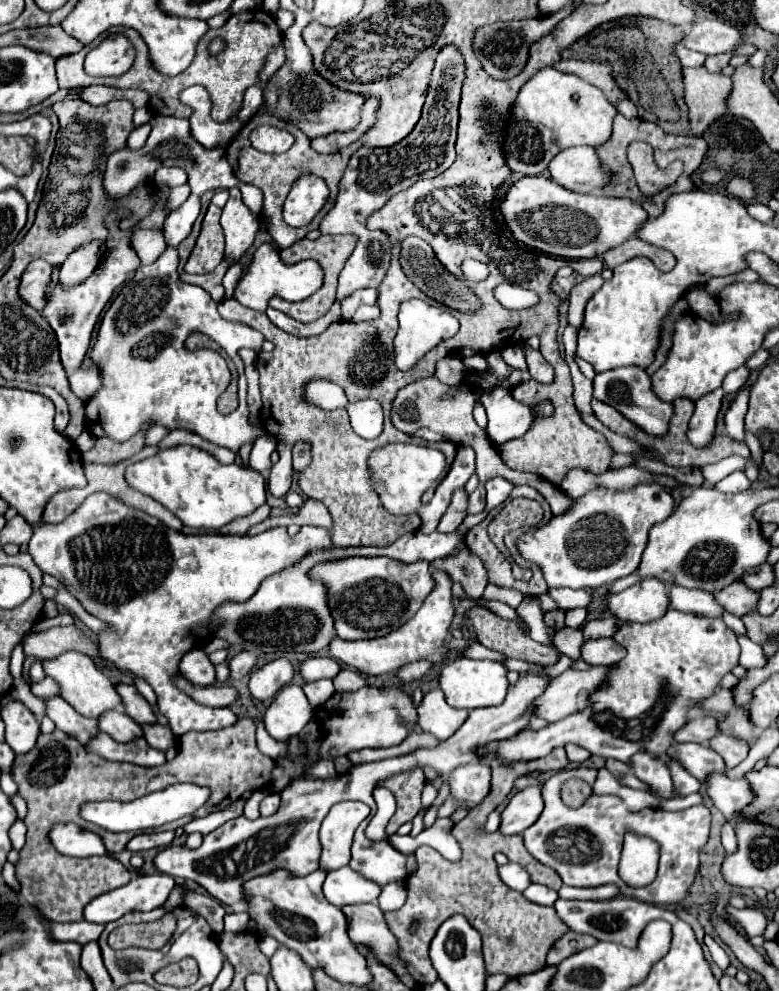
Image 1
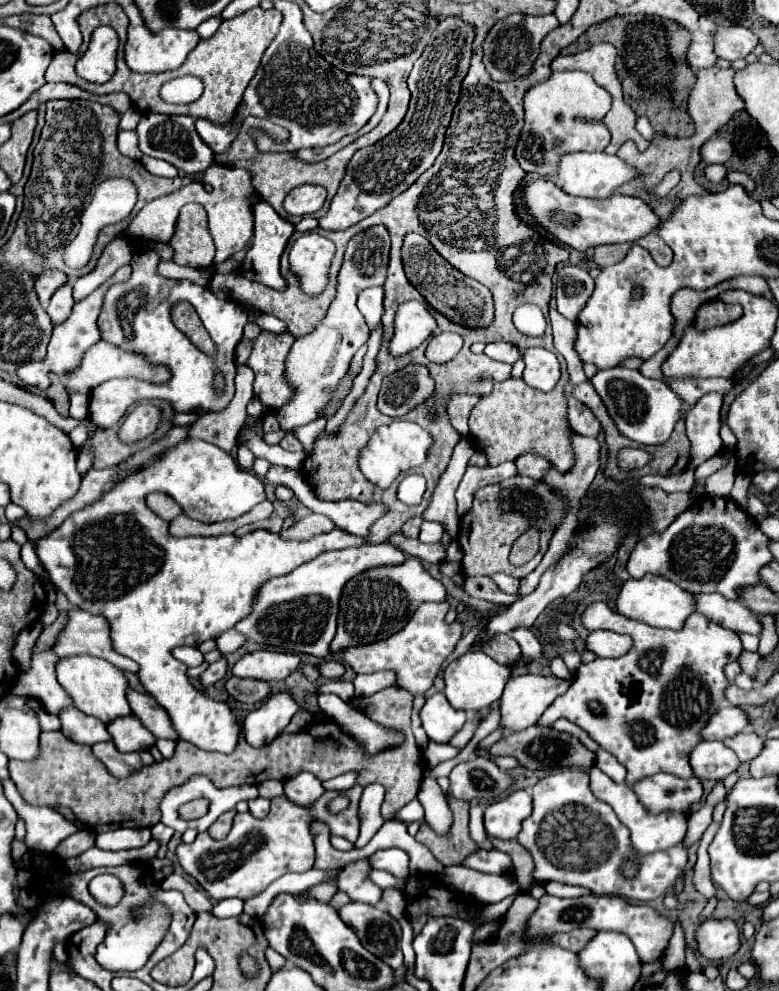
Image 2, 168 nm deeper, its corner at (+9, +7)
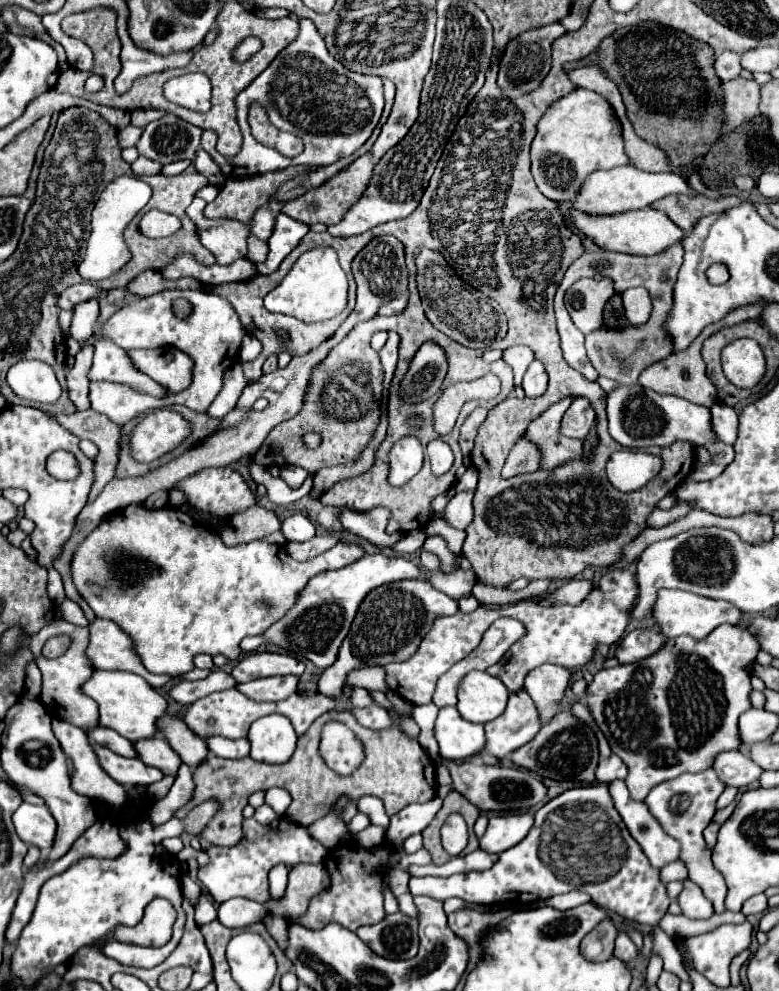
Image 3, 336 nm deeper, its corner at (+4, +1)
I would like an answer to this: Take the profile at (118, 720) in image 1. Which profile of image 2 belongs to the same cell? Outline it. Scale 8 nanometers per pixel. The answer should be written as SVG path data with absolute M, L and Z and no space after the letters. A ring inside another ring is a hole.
M133 715L119 717L107 725L107 731L113 735L113 743L121 753L135 753L137 749L155 747L155 737L141 725L141 721Z

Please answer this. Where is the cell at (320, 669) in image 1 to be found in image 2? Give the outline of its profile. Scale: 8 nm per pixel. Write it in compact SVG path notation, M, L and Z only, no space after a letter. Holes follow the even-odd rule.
M323 661L319 665L319 671L323 677L327 679L339 679L343 673L345 673L345 665L339 663L339 661Z

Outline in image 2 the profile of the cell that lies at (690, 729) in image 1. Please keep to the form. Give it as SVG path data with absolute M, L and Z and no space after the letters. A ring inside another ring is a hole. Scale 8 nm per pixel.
M723 707L719 713L715 713L709 719L701 735L711 741L723 741L727 737L733 737L745 731L749 725L751 725L751 719L741 707Z

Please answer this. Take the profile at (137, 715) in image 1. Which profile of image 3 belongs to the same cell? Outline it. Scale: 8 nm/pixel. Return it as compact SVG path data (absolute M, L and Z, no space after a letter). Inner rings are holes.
M162 715L158 719L158 731L166 737L170 747L180 755L180 759L190 767L196 767L208 755L208 747L202 737L190 731L182 717Z

